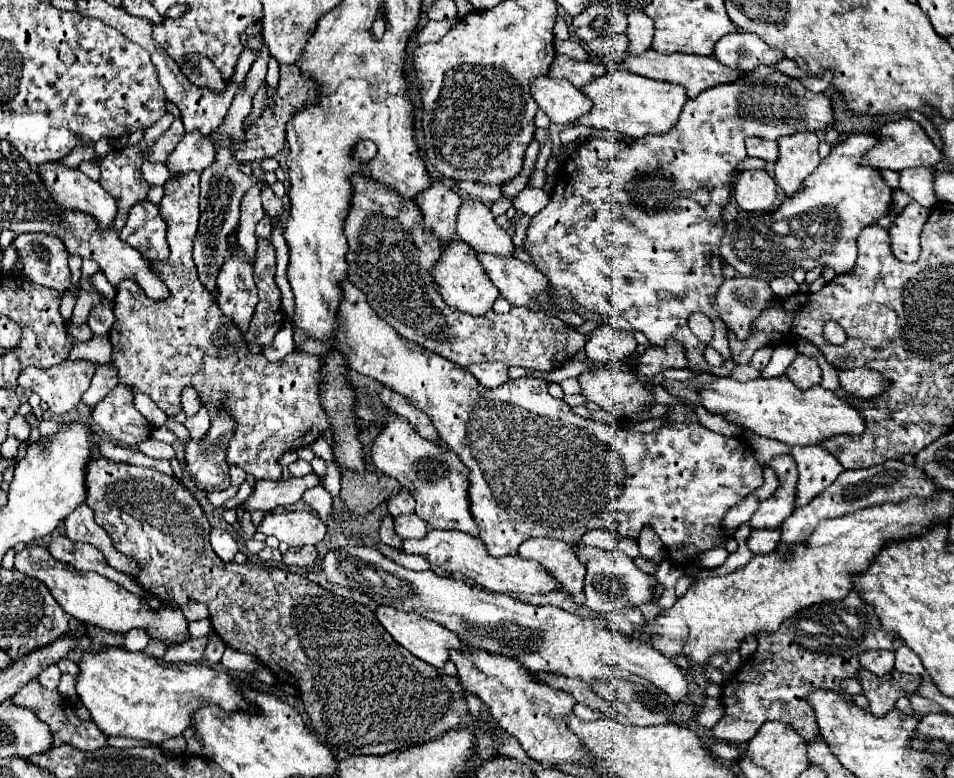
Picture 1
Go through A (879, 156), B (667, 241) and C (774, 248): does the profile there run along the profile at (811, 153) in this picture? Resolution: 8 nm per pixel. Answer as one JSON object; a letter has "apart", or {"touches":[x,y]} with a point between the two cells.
{"A":"apart","B":{"touches":[797,132]},"C":{"touches":[805,178]}}

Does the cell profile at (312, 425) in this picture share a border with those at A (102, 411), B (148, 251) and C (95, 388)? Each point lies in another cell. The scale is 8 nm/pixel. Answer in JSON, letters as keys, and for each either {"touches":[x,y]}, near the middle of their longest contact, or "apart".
{"A":{"touches":[127,385]},"B":{"touches":[166,236]},"C":{"touches":[117,371]}}

